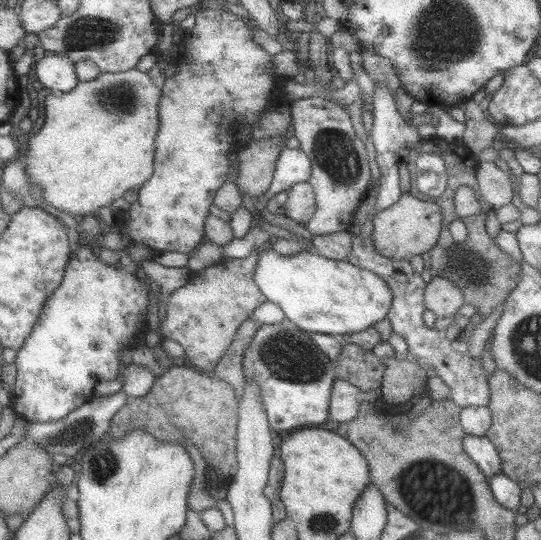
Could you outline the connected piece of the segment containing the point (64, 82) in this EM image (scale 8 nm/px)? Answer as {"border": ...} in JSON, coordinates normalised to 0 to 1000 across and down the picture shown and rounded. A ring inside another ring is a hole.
{"border":[[[85,94],[81,107],[63,115],[67,144],[100,172],[122,172],[137,167],[144,156],[139,119],[111,100]]]}

